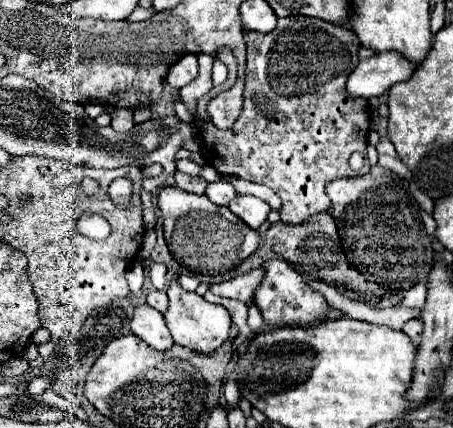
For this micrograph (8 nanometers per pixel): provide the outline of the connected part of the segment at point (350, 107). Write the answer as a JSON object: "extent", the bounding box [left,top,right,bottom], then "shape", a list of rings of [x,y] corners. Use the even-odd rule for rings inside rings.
{"extent":[197,16,371,224],"shape":[[[309,16],[281,18],[277,28],[267,34],[245,32],[245,42],[247,42],[247,72],[245,72],[247,82],[243,94],[243,112],[233,124],[233,128],[229,130],[215,128],[207,114],[209,100],[215,98],[219,92],[227,90],[235,82],[237,60],[227,48],[221,48],[217,52],[217,58],[229,68],[227,80],[221,86],[215,86],[209,94],[205,94],[197,102],[199,116],[205,120],[205,132],[201,138],[203,158],[223,176],[239,176],[269,186],[283,202],[279,210],[281,220],[287,224],[299,224],[319,212],[329,210],[331,202],[325,194],[325,186],[331,180],[347,176],[363,176],[371,168],[365,162],[365,166],[359,172],[355,172],[347,164],[351,152],[367,154],[369,104],[365,100],[351,100],[345,92],[345,80],[359,64],[357,50],[361,44],[349,28]]]}

